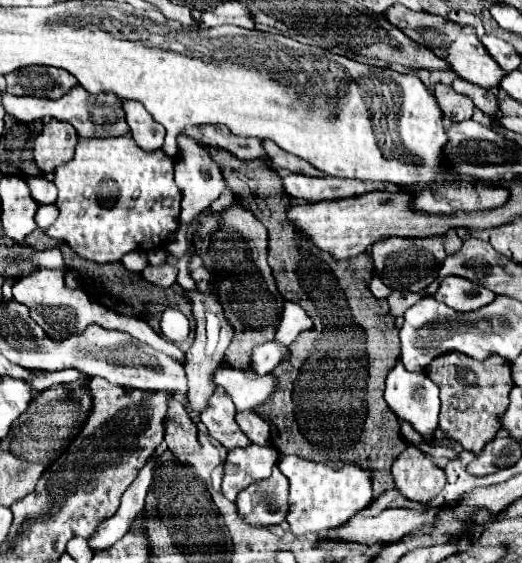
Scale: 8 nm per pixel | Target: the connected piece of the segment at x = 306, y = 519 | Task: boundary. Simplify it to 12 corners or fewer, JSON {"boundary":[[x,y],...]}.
{"boundary":[[284,456],[286,522],[330,534],[372,504],[372,470]]}

